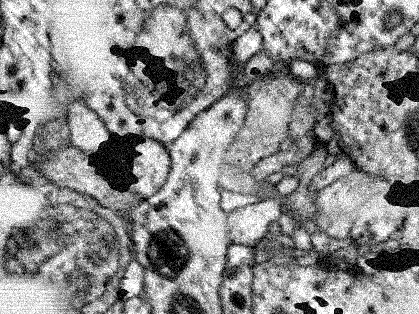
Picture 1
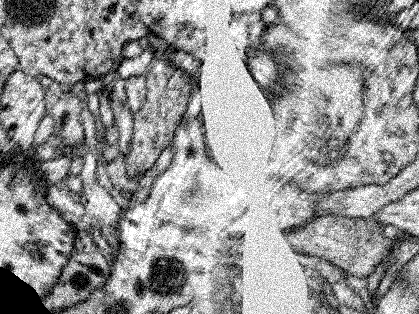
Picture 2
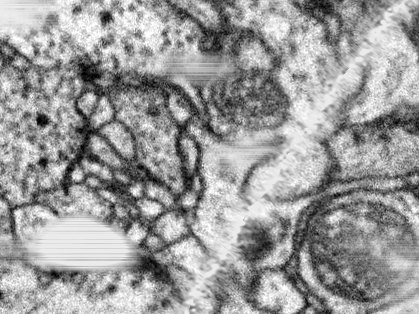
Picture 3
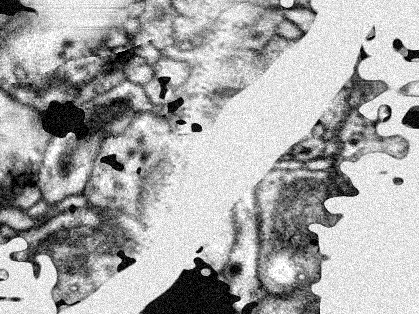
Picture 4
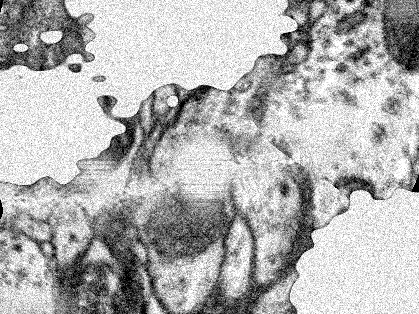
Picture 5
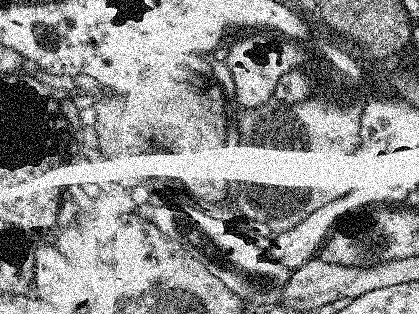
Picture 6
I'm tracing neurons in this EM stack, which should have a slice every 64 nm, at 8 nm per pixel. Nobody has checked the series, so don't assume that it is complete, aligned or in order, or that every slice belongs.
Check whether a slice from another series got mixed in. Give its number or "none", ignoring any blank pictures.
none

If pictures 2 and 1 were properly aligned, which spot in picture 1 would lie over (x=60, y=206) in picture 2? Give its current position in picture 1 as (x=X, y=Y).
(x=275, y=254)

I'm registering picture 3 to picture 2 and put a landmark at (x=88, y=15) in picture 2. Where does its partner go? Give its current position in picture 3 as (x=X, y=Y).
(x=29, y=109)

